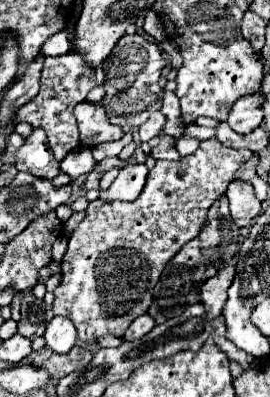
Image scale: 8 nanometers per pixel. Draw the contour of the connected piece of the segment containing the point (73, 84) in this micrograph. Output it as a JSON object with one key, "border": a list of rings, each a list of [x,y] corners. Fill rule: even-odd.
{"border":[[[67,52],[55,58],[47,56],[41,72],[41,90],[33,100],[29,100],[17,110],[17,122],[29,122],[35,128],[43,128],[47,132],[53,155],[62,161],[73,148],[79,146],[79,132],[73,116],[73,106],[77,102],[83,102],[83,98],[87,98],[87,92],[93,86],[95,86],[95,70],[89,68],[79,54]],[[67,92],[69,92],[69,106],[67,106]]]}

